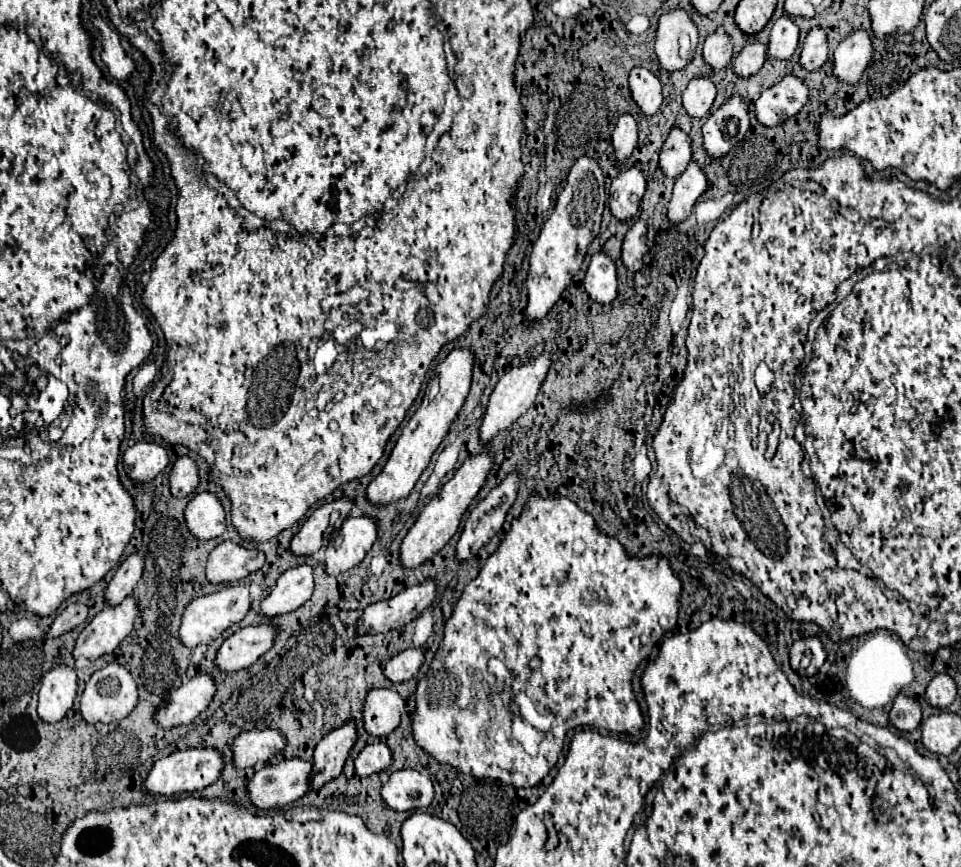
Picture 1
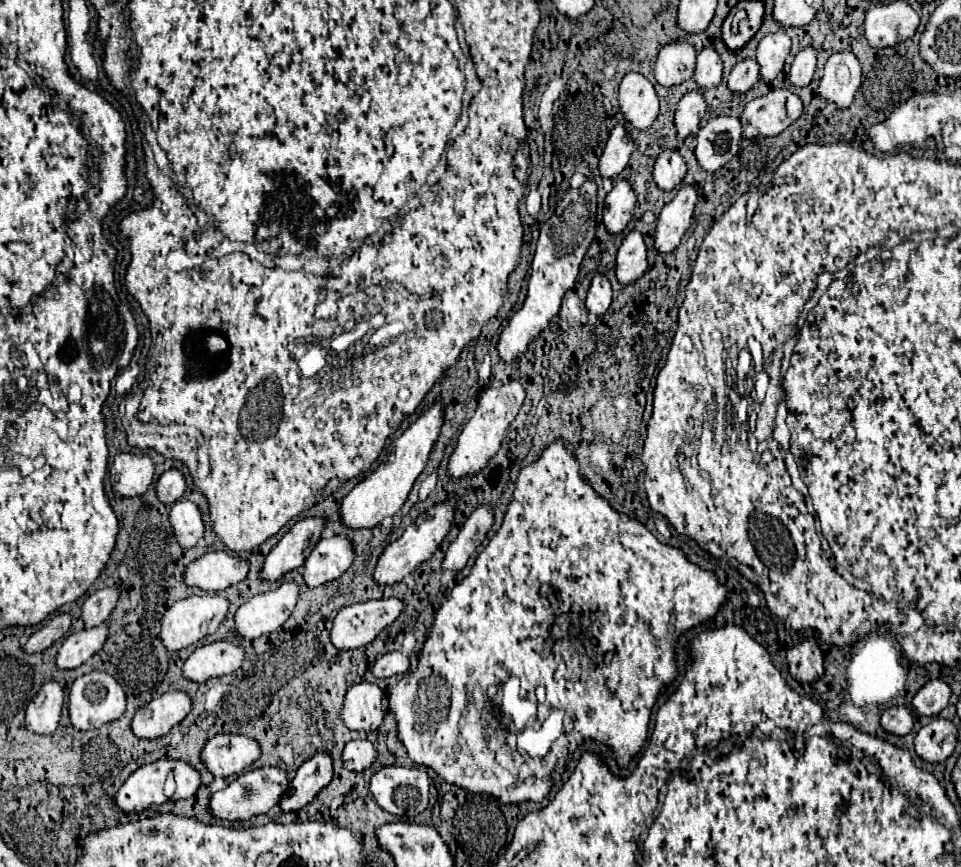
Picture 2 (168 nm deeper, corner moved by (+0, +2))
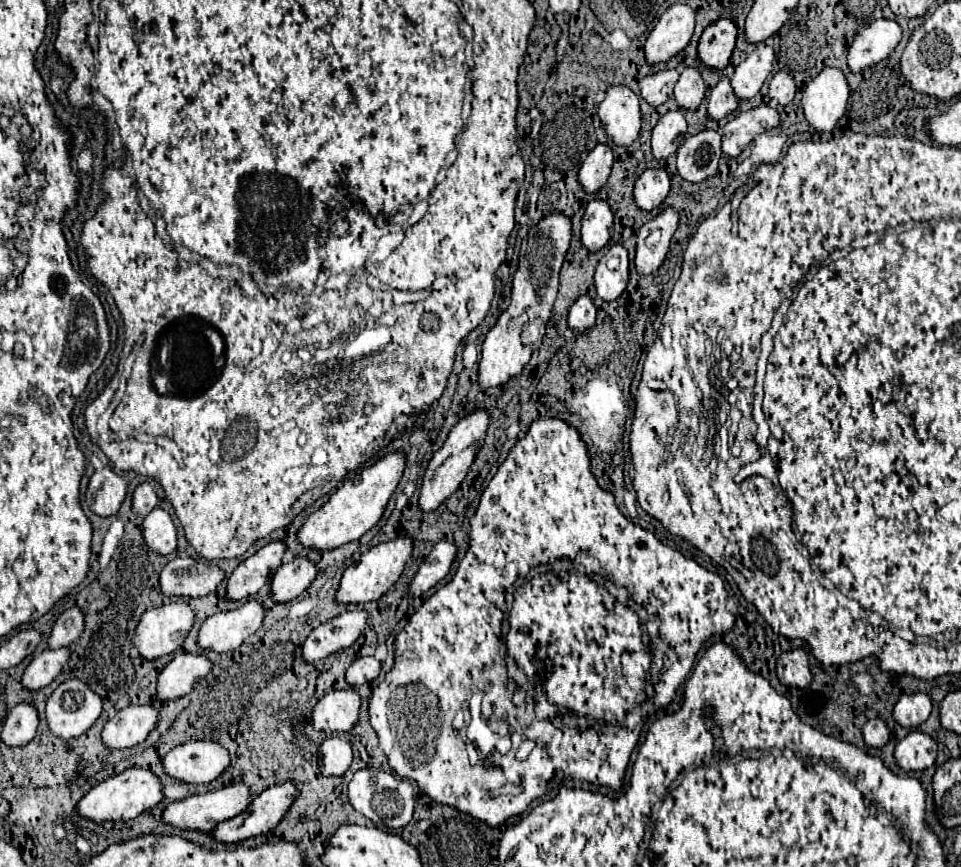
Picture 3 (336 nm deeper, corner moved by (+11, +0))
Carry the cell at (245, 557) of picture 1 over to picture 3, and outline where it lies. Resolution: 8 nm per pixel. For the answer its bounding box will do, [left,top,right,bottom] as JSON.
[159,558,225,598]

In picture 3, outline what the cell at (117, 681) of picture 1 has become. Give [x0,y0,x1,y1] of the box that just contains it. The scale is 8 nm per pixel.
[47,678,103,738]

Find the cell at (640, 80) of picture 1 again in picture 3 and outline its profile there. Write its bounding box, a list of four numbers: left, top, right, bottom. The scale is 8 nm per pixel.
[597,86,641,146]

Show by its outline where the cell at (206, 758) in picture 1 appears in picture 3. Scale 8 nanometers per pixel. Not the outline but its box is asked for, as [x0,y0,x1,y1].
[77,768,163,822]

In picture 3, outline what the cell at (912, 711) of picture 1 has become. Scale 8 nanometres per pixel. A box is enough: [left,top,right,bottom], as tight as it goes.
[863,718,891,748]

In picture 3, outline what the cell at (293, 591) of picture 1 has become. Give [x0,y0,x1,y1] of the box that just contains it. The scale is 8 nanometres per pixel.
[199,598,265,652]

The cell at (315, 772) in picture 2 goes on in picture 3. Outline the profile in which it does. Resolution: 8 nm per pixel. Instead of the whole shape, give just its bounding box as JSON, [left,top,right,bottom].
[213,780,299,844]

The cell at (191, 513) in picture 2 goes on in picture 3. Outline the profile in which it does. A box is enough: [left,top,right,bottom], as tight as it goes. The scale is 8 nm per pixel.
[143,508,177,554]

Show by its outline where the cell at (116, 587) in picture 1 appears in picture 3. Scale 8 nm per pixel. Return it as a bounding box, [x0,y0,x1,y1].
[49,608,85,648]

